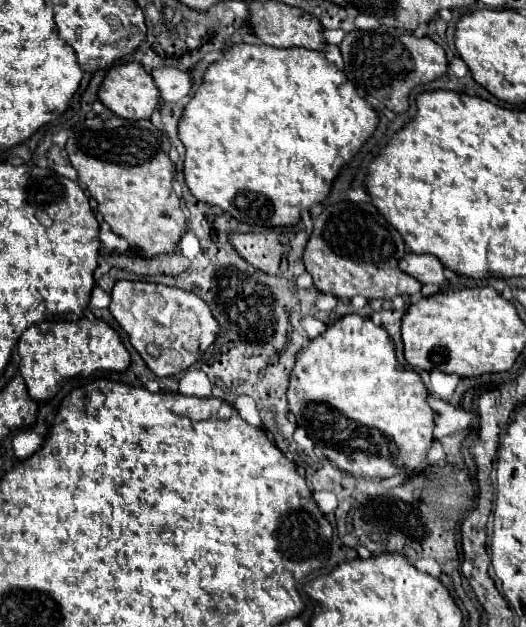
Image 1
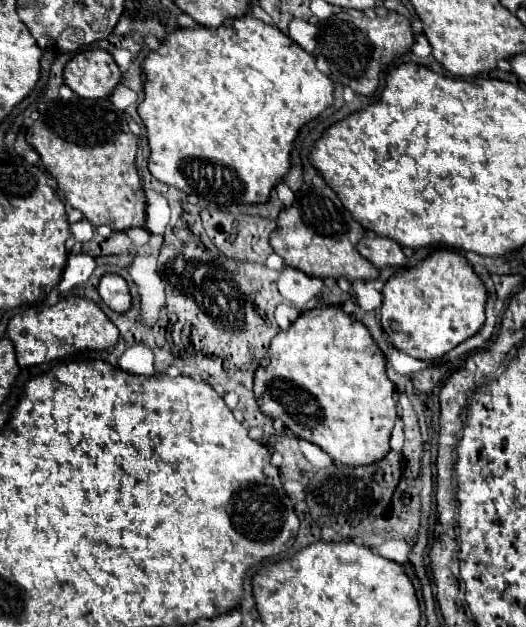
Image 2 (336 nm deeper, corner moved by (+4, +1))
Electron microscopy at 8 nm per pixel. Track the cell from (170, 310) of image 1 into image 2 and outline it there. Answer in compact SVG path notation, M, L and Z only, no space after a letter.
M104 274L98 284L98 294L104 304L116 312L130 310L130 290L122 276L118 274Z

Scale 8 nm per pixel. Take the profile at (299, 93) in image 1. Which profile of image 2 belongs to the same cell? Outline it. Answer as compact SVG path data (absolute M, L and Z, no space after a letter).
M250 14L232 20L228 26L222 24L218 28L206 28L206 26L178 28L178 30L166 34L160 48L150 52L146 56L146 60L142 62L142 72L144 72L146 80L144 80L144 100L138 106L138 116L142 118L142 122L146 126L146 138L148 138L148 148L150 148L150 158L148 158L150 174L164 184L170 184L170 186L174 186L174 188L178 188L186 194L196 194L200 200L214 202L218 206L220 204L260 204L260 202L268 202L272 188L278 182L282 182L282 176L290 168L290 160L288 160L290 146L292 146L292 140L296 138L298 130L306 122L316 118L320 112L324 112L334 100L332 98L334 84L326 74L322 74L316 68L314 56L308 54L306 50L302 50L294 40L290 40L276 26L270 26L262 20L256 20Z

